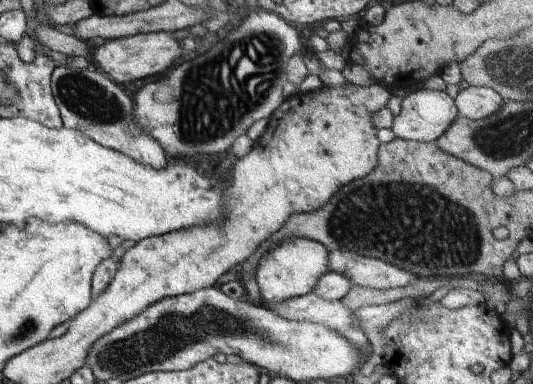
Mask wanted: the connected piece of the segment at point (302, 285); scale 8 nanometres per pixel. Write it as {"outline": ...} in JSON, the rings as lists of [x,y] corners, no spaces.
{"outline":[[[286,238],[272,246],[260,259],[255,280],[266,305],[312,293],[318,278],[328,271],[329,251],[316,240]]]}

